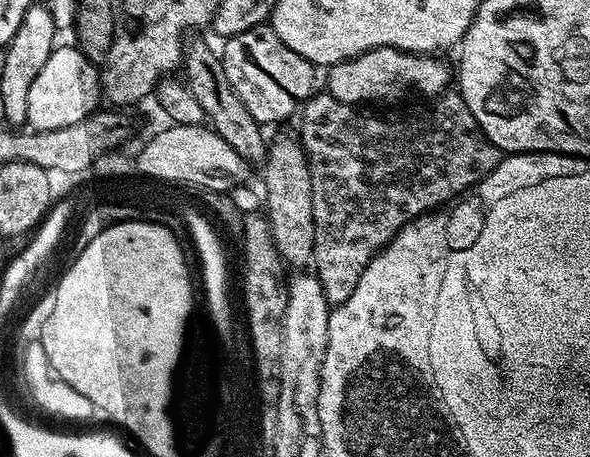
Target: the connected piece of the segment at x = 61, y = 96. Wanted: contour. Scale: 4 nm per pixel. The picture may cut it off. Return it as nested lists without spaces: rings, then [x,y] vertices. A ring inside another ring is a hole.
[[[73,44],[55,47],[48,63],[44,63],[40,75],[28,87],[28,115],[26,125],[31,130],[56,131],[60,127],[72,127],[99,108],[100,73],[95,62],[90,61],[82,50]]]

